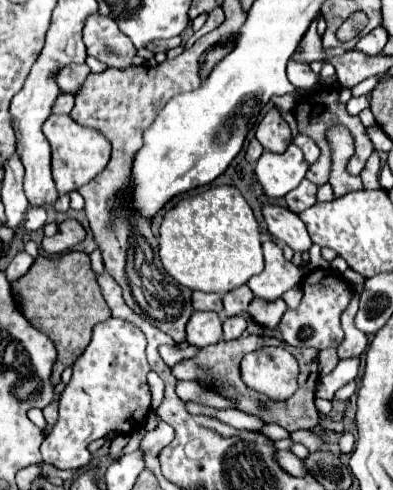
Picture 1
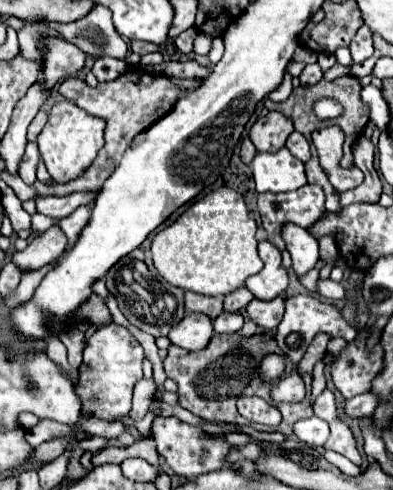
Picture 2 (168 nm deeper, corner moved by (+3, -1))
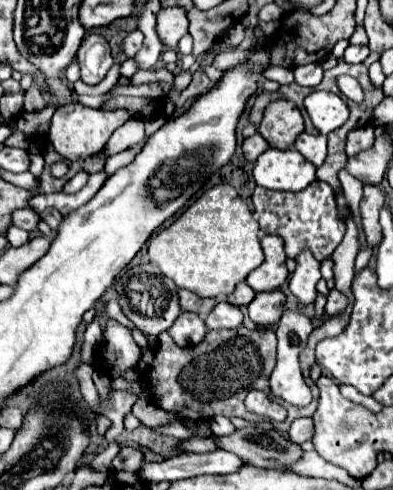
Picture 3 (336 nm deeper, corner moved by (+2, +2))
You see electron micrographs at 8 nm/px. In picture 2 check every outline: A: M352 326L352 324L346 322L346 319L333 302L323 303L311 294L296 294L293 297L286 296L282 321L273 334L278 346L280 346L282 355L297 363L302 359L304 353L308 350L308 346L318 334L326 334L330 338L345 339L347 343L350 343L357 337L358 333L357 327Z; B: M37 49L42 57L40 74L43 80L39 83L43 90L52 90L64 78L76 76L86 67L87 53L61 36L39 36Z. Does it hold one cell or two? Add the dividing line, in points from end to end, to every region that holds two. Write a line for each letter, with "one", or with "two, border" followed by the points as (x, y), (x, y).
A: one
B: one

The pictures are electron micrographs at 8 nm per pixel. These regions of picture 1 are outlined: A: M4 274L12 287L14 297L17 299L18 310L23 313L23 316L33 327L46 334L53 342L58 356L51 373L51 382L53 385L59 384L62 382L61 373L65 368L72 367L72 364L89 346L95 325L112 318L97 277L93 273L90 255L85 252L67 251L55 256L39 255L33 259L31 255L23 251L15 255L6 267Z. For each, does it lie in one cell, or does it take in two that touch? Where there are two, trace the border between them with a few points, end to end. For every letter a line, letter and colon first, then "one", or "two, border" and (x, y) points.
A: two, border (34, 259), (24, 274), (11, 285)

